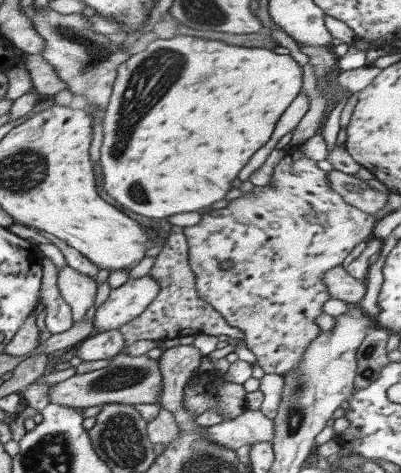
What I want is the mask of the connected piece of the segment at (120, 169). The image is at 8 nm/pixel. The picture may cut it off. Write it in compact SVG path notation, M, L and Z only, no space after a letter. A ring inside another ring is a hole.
M178 35L169 39L156 39L150 46L140 52L130 56L126 62L120 64L118 76L114 82L112 96L106 106L106 116L104 116L103 143L101 144L100 168L104 174L104 188L106 192L126 206L128 210L148 216L148 218L165 218L173 214L185 212L196 212L200 208L206 208L218 200L224 198L224 194L232 188L232 180L238 176L242 166L250 160L250 156L268 142L268 136L272 134L278 118L282 112L290 106L300 94L303 83L303 69L298 62L290 55L275 54L274 51L264 48L240 48L240 46L228 46L224 42L216 40L204 40L204 38L194 38L194 35ZM140 188L146 196L146 202L140 202Z

